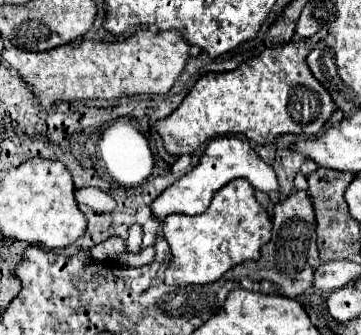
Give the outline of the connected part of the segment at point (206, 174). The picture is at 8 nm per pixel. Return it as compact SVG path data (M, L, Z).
M223 136L223 138L213 138L207 144L199 164L191 172L181 176L175 184L171 184L151 204L151 210L159 220L163 220L169 214L193 214L193 216L203 214L209 208L209 202L211 202L213 194L235 178L247 178L255 190L261 190L265 194L279 192L279 180L277 180L277 174L275 174L273 166L263 162L247 140L233 138L233 136Z

